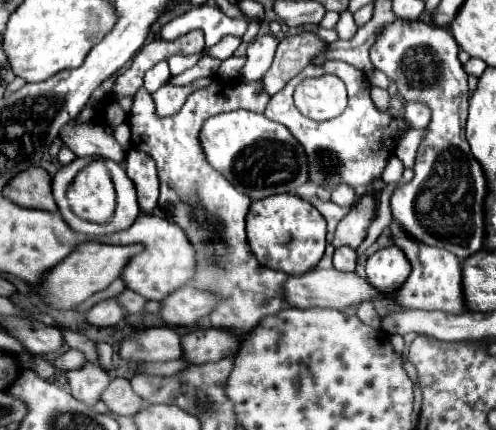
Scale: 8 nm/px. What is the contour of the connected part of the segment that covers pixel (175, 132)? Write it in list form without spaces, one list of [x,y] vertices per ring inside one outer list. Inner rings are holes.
[[[216,77],[214,83],[190,93],[184,107],[174,117],[144,119],[144,121],[140,121],[142,135],[132,135],[132,147],[138,151],[146,151],[156,161],[158,179],[160,179],[160,209],[170,207],[170,213],[172,213],[170,219],[186,231],[186,235],[190,237],[190,243],[196,247],[198,273],[196,273],[196,279],[192,285],[212,291],[220,297],[218,307],[210,315],[212,325],[234,329],[234,333],[246,333],[246,331],[254,329],[264,317],[274,315],[282,309],[284,297],[286,297],[284,283],[286,283],[288,275],[262,267],[256,261],[256,257],[252,255],[250,245],[246,241],[246,229],[244,229],[246,213],[248,213],[248,207],[252,201],[246,195],[238,193],[234,189],[234,185],[230,185],[230,181],[226,181],[216,169],[212,169],[208,165],[208,161],[204,161],[202,149],[198,149],[198,131],[200,131],[200,125],[216,113],[226,113],[226,111],[236,111],[236,109],[264,113],[268,101],[270,101],[270,95],[266,93],[262,81],[250,81],[250,83],[238,81],[238,85],[236,85],[236,83],[228,83],[220,77]]]

